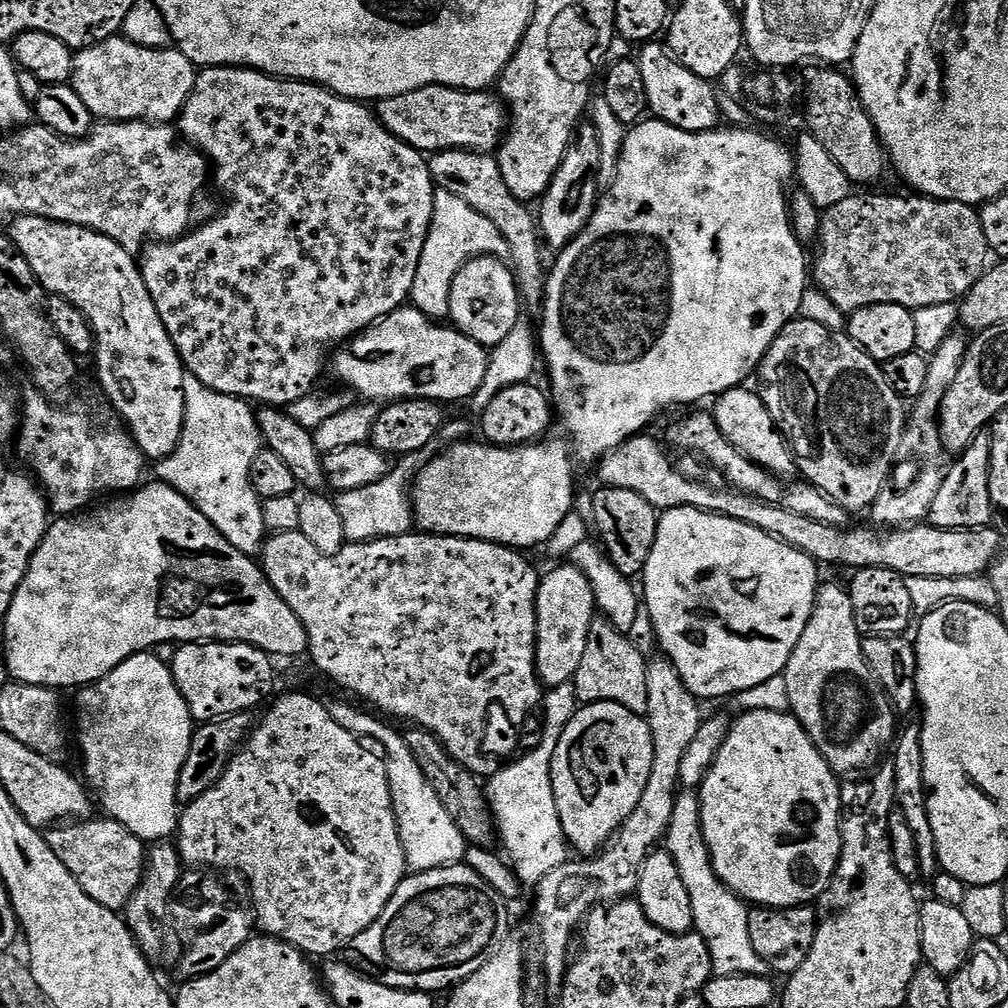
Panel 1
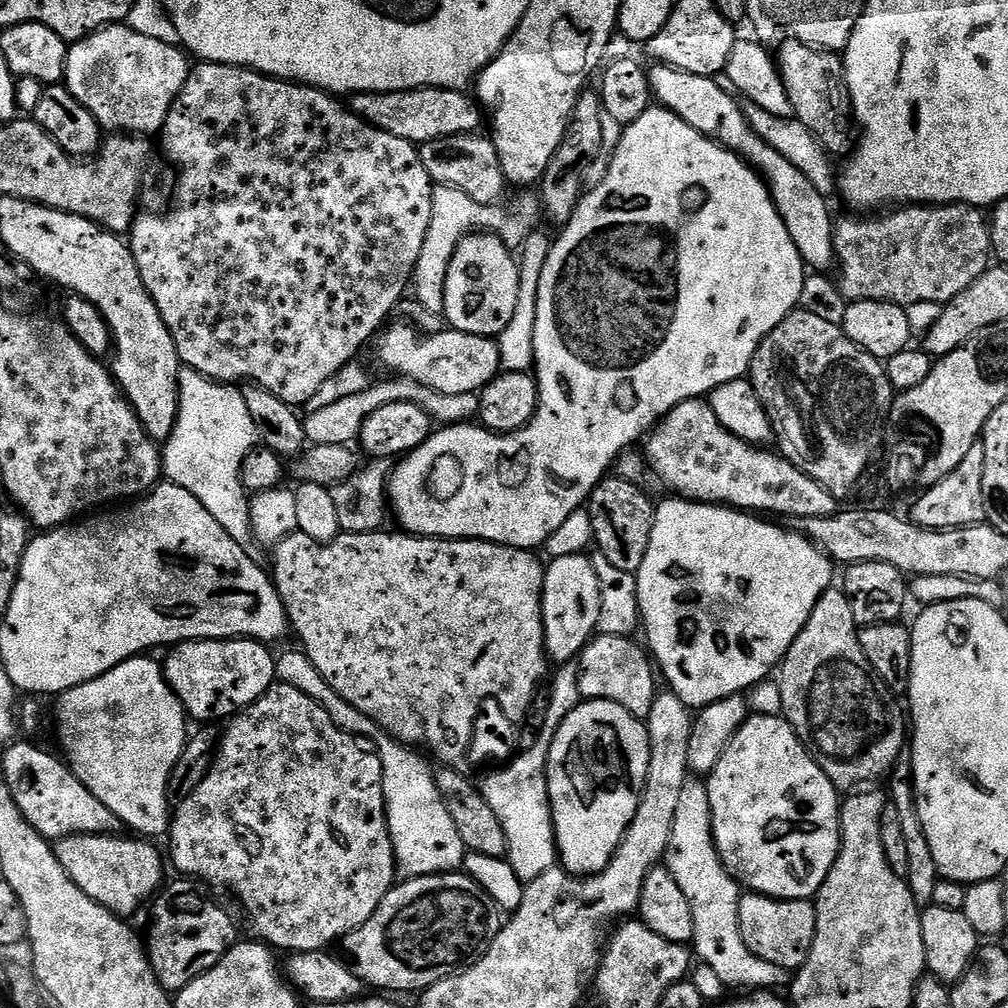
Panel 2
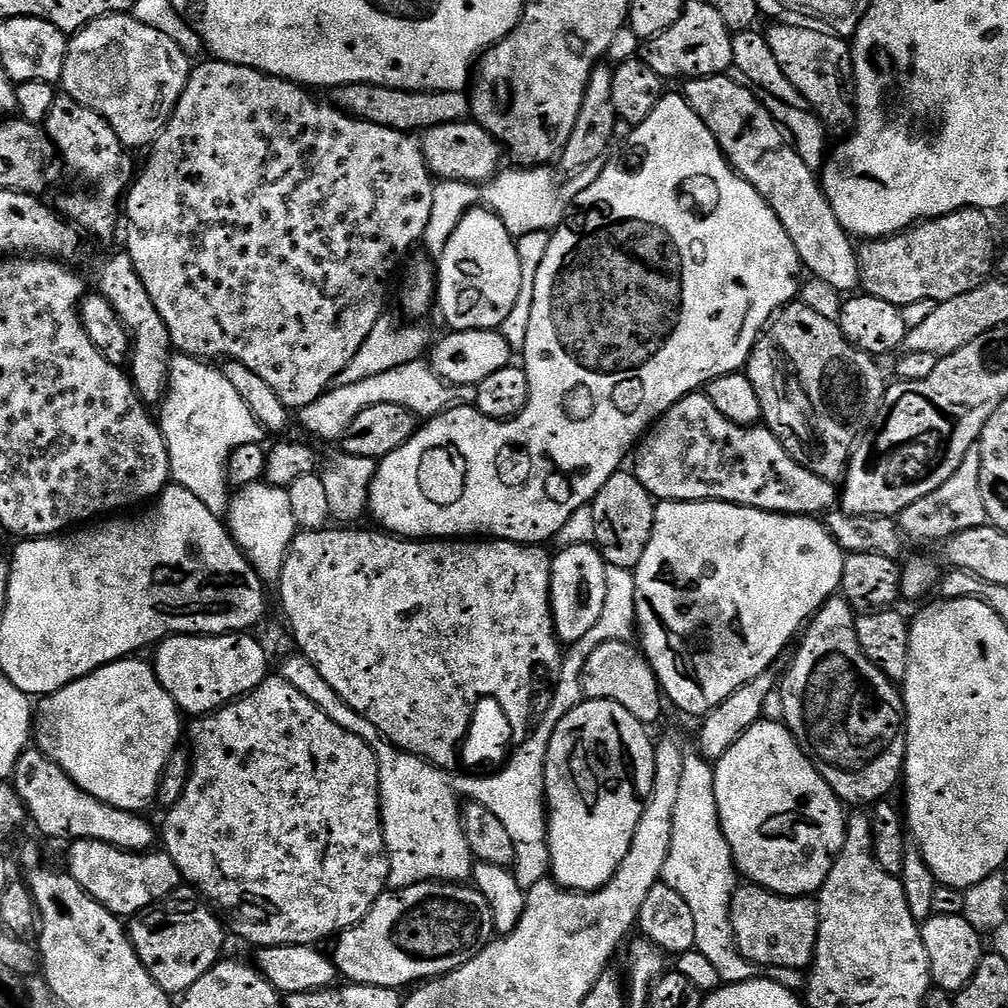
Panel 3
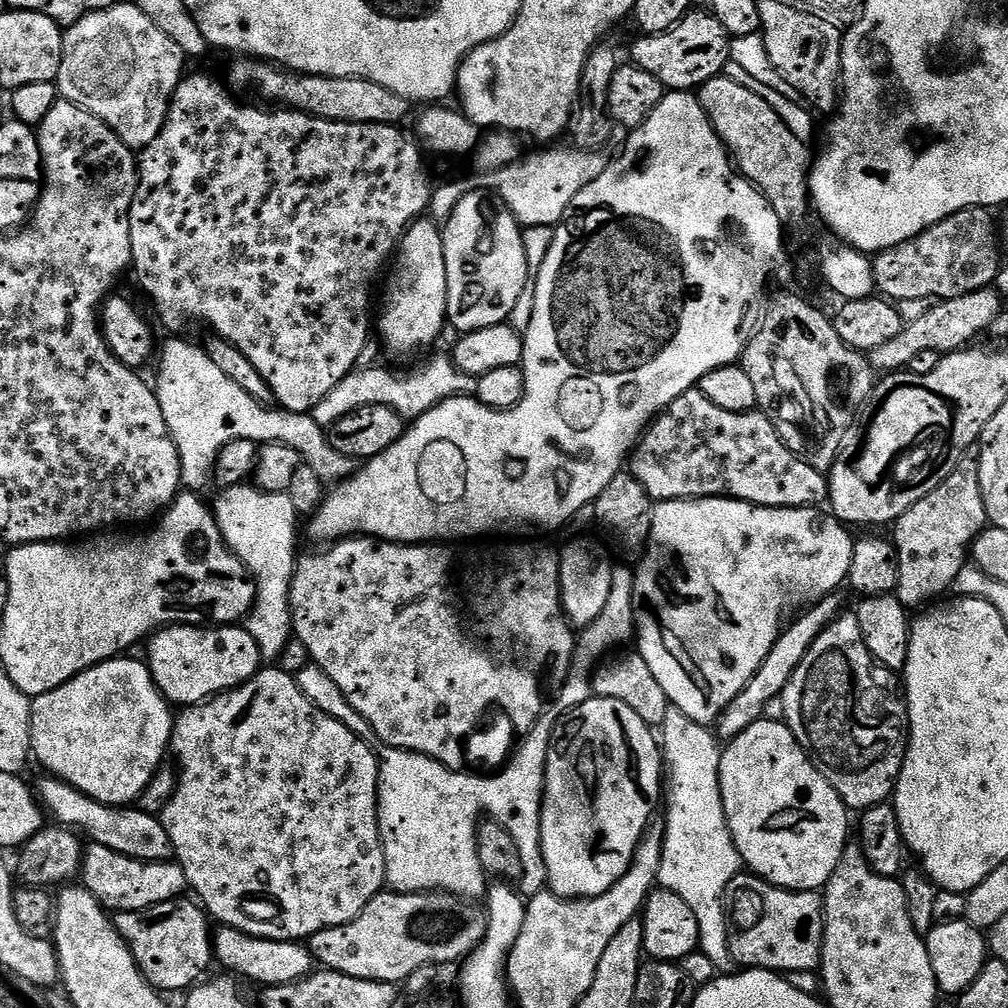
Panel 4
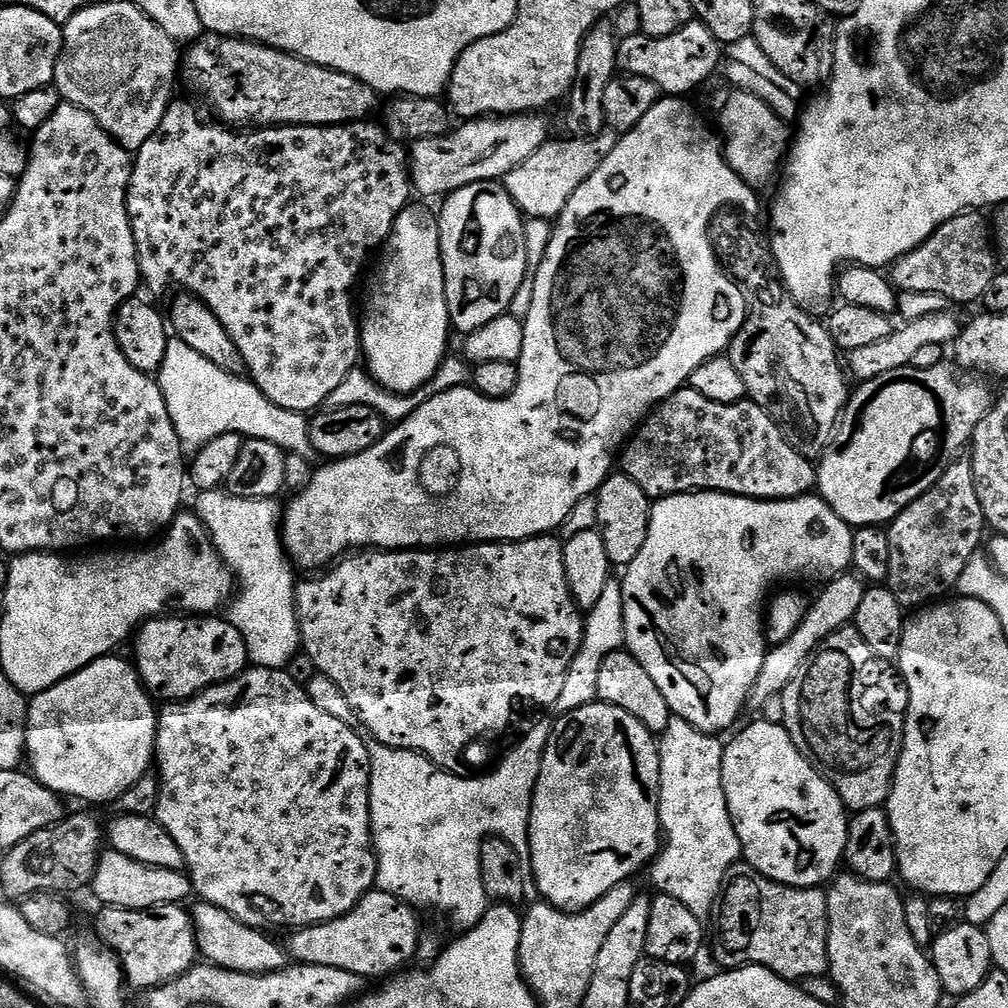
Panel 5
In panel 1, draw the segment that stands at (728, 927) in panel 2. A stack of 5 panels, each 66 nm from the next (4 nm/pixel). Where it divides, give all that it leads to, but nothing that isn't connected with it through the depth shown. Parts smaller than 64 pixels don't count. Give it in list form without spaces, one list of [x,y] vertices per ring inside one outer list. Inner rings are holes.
[[[684,790],[677,795],[674,814],[670,818],[670,826],[666,837],[666,850],[678,862],[678,874],[682,874],[682,882],[690,894],[690,906],[694,906],[694,931],[706,942],[712,959],[712,970],[717,976],[768,976],[770,969],[754,950],[754,942],[750,942],[748,929],[749,905],[734,893],[729,892],[716,878],[712,868],[712,859],[708,856],[708,848],[704,844],[704,835],[700,825],[700,797],[695,791]]]

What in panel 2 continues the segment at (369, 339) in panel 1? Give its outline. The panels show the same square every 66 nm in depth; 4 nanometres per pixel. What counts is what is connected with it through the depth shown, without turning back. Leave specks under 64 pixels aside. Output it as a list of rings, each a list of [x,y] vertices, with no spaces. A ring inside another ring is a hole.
[[[394,324],[383,333],[380,358],[383,366],[392,371],[389,373],[397,377],[413,380],[442,394],[470,394],[479,393],[502,371],[500,346],[491,336],[475,336],[455,330],[419,336],[415,327]]]

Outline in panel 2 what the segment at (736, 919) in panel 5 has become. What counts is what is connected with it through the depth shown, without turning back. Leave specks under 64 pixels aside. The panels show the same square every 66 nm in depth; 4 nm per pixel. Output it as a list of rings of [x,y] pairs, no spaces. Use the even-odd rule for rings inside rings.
[[[749,891],[741,895],[738,918],[746,946],[762,958],[762,962],[789,970],[801,968],[806,962],[816,933],[816,905],[812,900],[776,900],[772,896]]]

